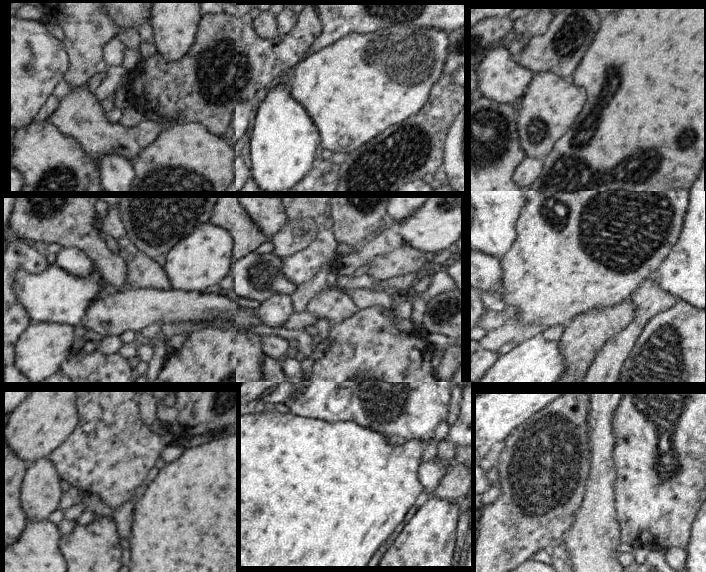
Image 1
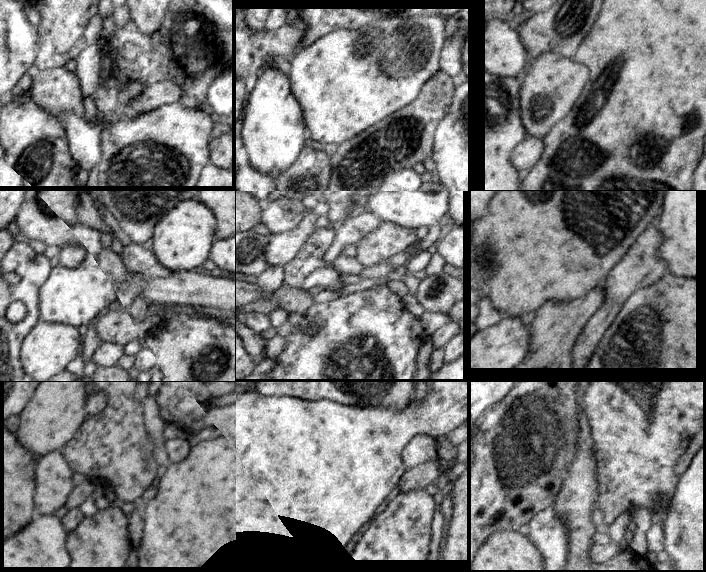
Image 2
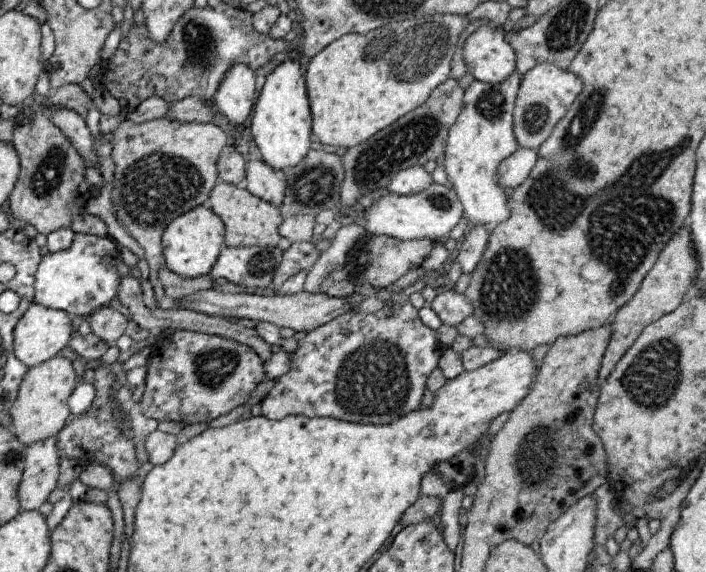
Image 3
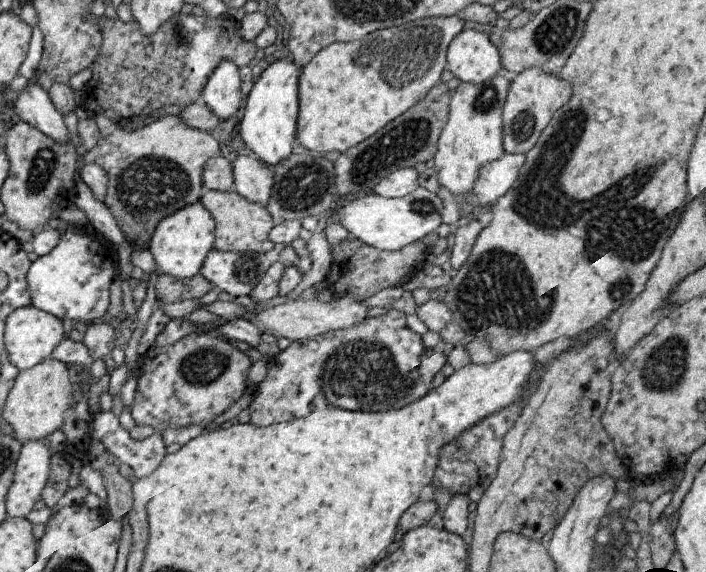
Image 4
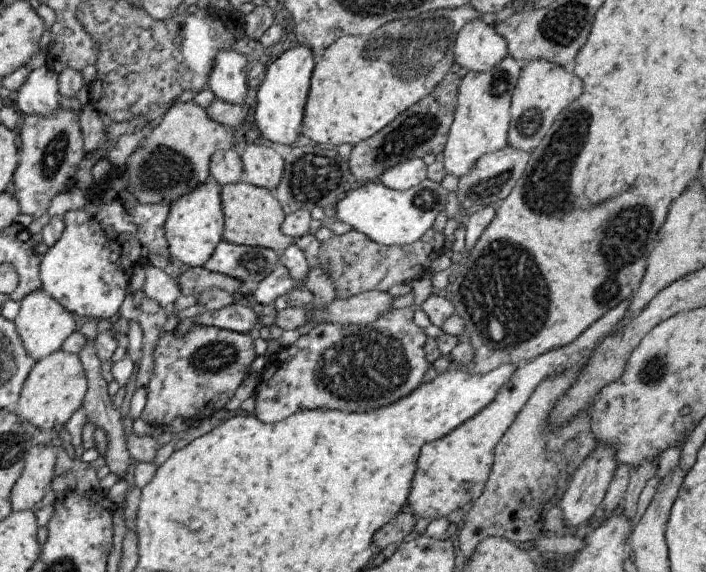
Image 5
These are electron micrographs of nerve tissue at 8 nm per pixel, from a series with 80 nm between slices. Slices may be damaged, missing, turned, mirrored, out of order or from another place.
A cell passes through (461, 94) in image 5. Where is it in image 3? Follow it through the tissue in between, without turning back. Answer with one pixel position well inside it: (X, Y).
(483, 136)

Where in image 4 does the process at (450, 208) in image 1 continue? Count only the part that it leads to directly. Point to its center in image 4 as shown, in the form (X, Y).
(388, 224)

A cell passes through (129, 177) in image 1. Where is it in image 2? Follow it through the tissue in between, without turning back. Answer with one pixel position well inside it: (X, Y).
(84, 146)

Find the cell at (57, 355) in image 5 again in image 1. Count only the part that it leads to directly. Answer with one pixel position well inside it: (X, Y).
(49, 415)

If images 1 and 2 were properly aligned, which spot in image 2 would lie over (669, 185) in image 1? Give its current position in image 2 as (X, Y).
(676, 164)

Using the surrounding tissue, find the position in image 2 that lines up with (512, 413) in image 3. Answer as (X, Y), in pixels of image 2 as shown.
(499, 399)

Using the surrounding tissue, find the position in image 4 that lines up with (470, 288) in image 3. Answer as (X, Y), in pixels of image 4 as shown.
(460, 294)

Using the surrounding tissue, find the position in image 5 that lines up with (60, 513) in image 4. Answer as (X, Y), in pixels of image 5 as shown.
(70, 507)

